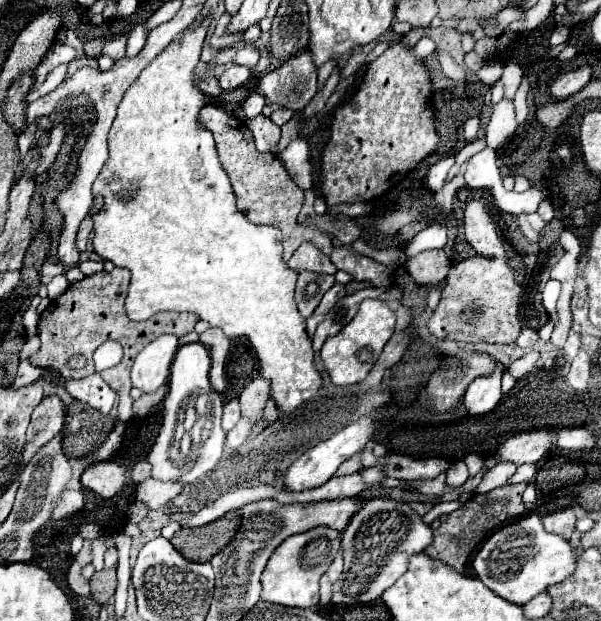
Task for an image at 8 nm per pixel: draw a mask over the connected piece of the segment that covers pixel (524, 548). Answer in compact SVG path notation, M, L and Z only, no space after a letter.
M526 515L526 519L518 519L516 523L510 523L502 529L498 529L480 549L480 553L474 559L474 571L480 577L480 581L492 589L494 593L498 593L500 597L504 597L510 603L516 605L526 605L530 599L534 599L536 595L540 595L542 591L546 591L550 585L560 583L562 579L566 579L568 575L572 575L572 571L576 569L576 555L574 549L570 545L568 539L564 539L562 535L556 533L548 533L540 521L538 515Z

